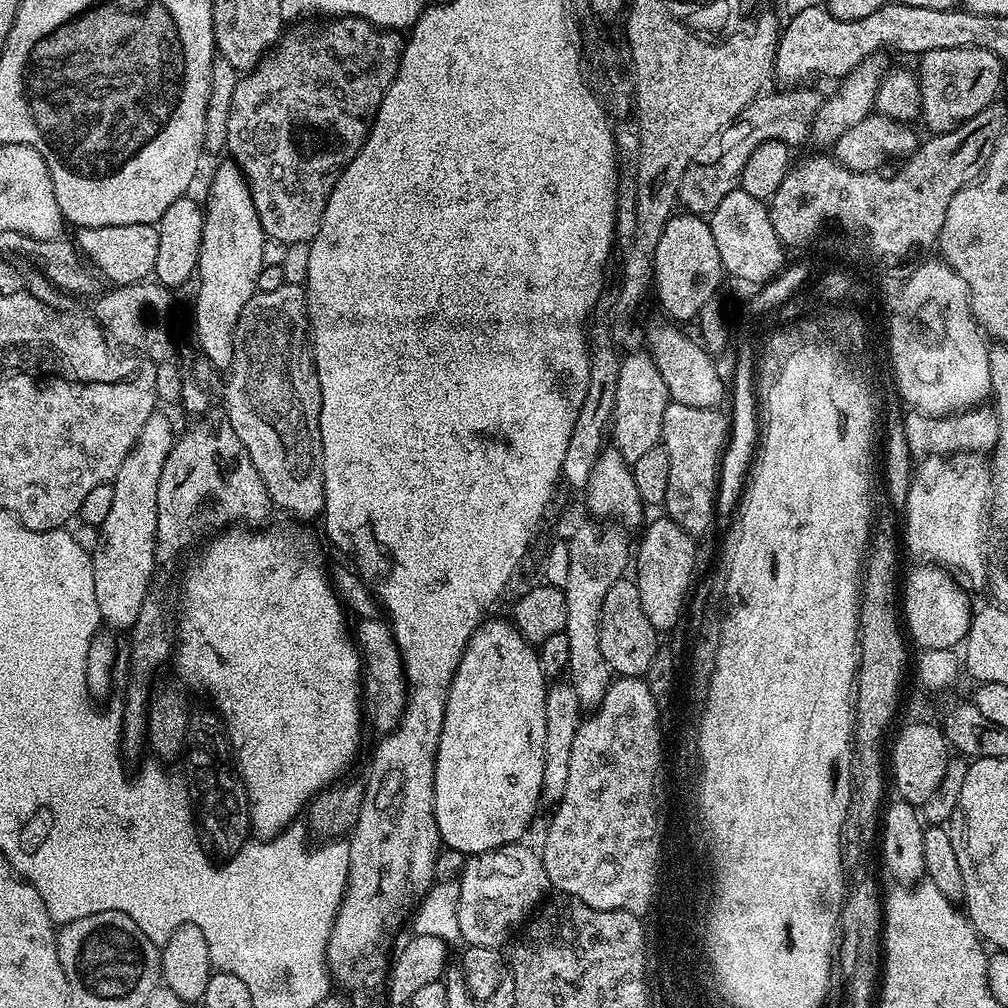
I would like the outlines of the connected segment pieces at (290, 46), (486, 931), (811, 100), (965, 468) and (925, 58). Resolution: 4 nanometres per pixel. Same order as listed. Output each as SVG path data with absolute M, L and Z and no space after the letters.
M336 18L331 21L329 28L321 30L317 36L288 36L281 39L274 54L265 55L264 59L237 82L233 94L233 102L229 108L229 128L226 152L232 156L231 159L240 167L240 173L248 184L252 195L252 201L258 214L258 222L262 226L265 237L269 241L277 240L280 246L287 246L296 243L308 244L317 234L322 226L322 218L326 210L326 202L346 166L360 153L360 148L368 140L368 131L372 128L373 122L380 109L382 98L386 90L392 85L396 76L396 67L400 65L400 54L402 51L401 41L394 37L387 36L389 33L384 30L377 31L370 24L365 24L355 18Z
M517 842L498 847L494 851L475 853L471 855L459 875L459 902L456 908L457 933L466 940L469 947L495 948L511 936L518 924L523 925L525 920L537 909L545 899L544 894L551 889L549 876L546 874L543 857L526 847L525 843Z
M800 86L795 90L780 90L773 96L761 94L746 106L742 120L748 123L748 129L733 142L725 156L717 158L713 164L693 163L686 170L680 187L680 204L692 214L710 214L718 206L722 198L731 191L739 189L740 175L754 150L762 146L762 142L777 140L789 146L800 144L811 137L812 127L816 122L816 115L824 105L825 93L820 93L816 86Z
M932 454L921 468L919 465L915 469L908 501L902 509L902 540L908 543L908 552L916 562L983 585L990 563L986 555L986 517L990 512L992 478L987 471L980 472L976 460L972 454L952 454L947 458Z
M955 48L930 50L919 57L920 111L928 123L928 132L939 134L957 128L964 121L974 118L986 105L997 99L1001 81L1006 76L1000 57L981 48Z

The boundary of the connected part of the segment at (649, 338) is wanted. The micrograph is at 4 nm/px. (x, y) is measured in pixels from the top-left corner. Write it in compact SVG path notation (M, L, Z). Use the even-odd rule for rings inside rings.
M668 323L662 326L654 326L648 328L646 332L646 342L649 355L652 357L656 364L656 369L662 374L663 381L666 382L669 397L673 403L686 406L698 406L699 408L713 408L719 405L723 394L725 397L726 386L722 384L722 380L718 374L715 366L717 364L715 359L711 357L695 339L691 340L682 331L678 330L677 325Z

